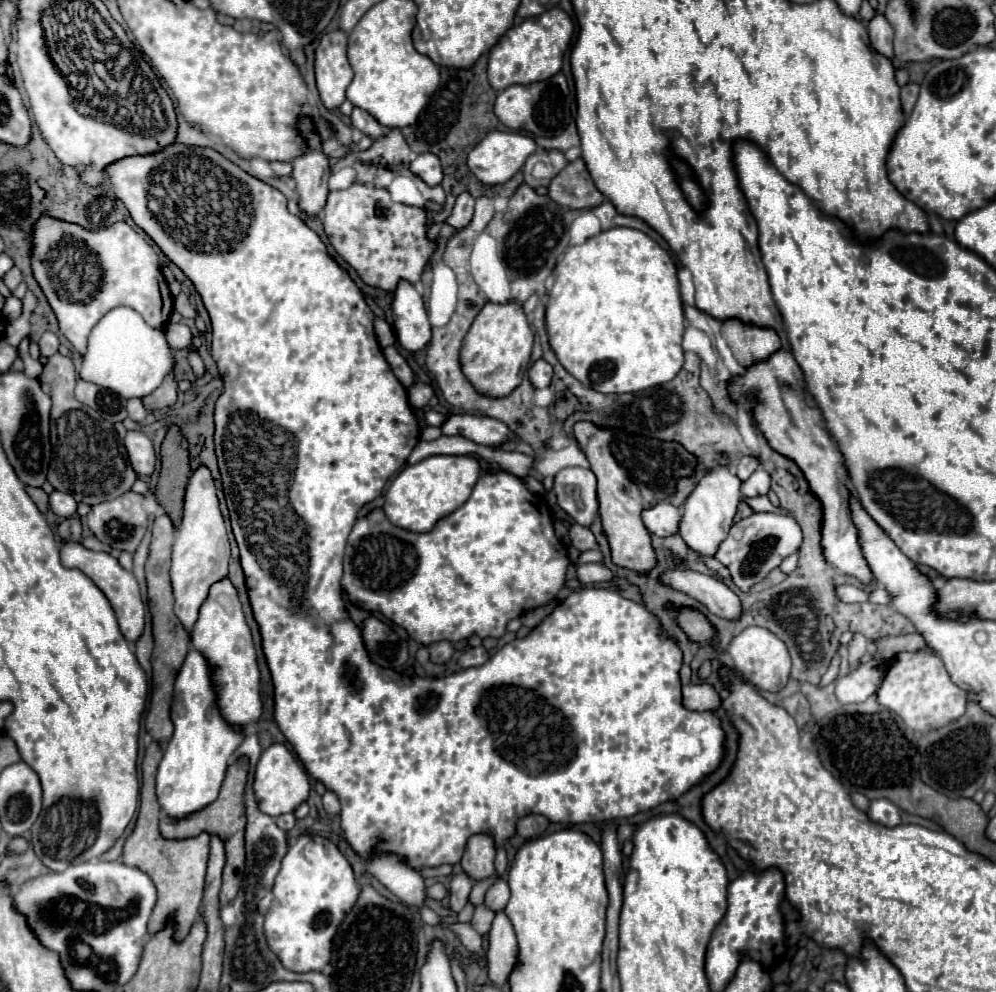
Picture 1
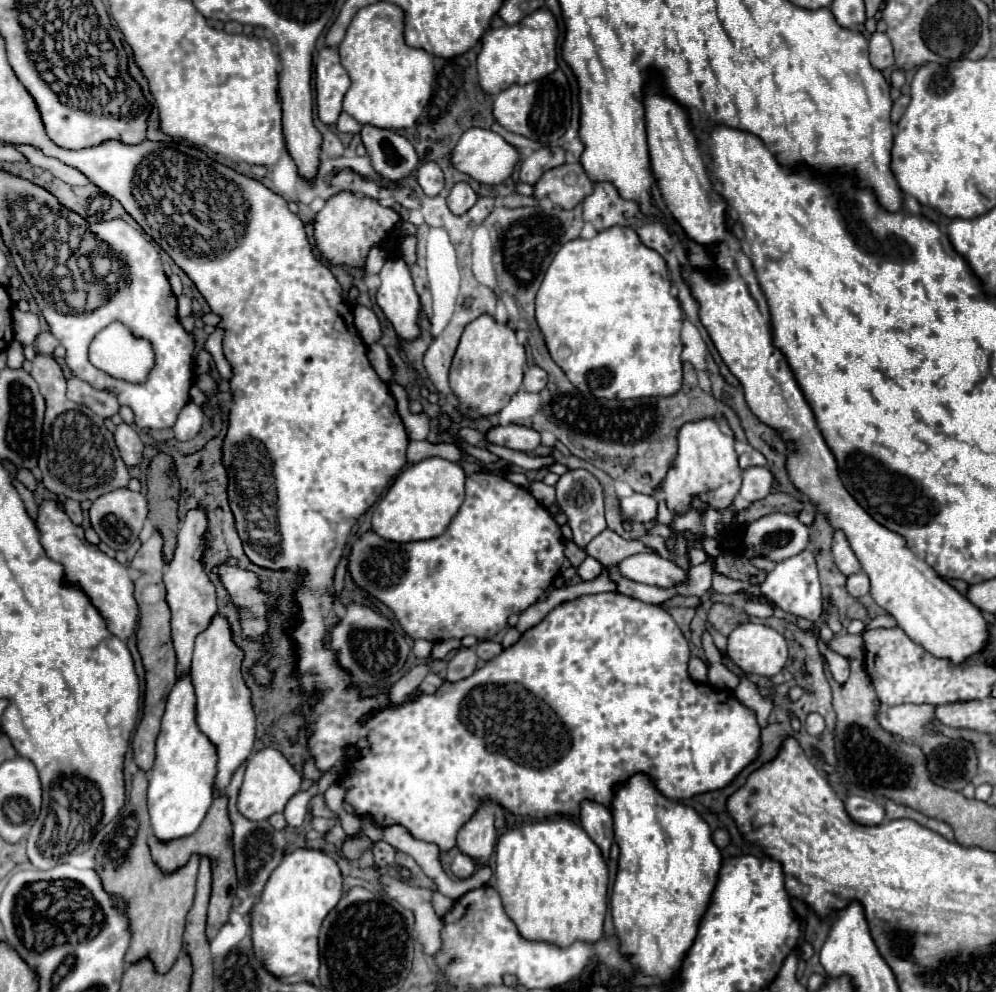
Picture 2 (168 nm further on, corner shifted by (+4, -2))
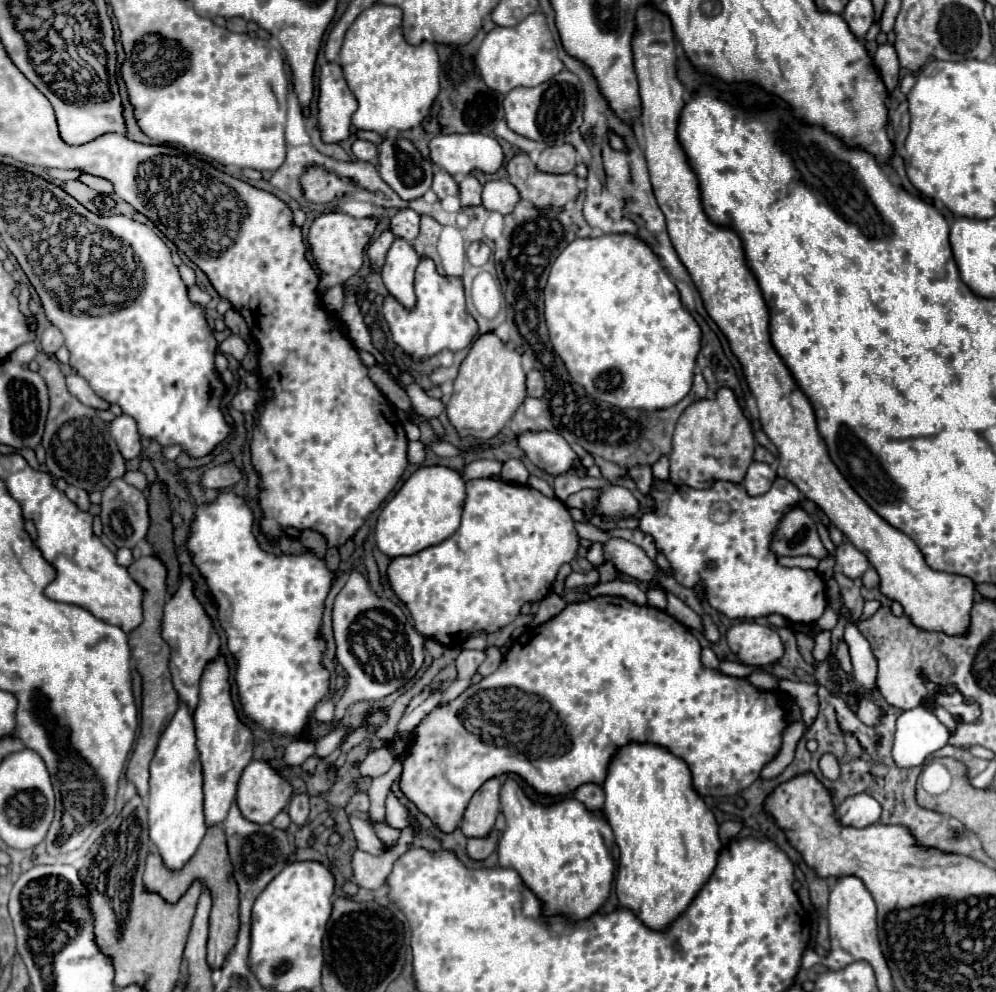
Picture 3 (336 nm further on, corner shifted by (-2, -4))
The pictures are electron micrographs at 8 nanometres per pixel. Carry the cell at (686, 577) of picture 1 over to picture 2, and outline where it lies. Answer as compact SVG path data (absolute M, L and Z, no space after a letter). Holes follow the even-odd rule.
M635 554L625 558L619 566L625 578L649 586L677 586L677 582L685 582L687 574L687 570L671 560L663 560L659 554Z

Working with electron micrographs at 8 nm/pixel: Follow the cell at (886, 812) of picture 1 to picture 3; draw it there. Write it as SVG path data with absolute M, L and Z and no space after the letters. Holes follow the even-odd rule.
M869 794L851 796L837 810L839 824L853 828L865 828L869 824L875 824L879 816L881 816L881 806Z

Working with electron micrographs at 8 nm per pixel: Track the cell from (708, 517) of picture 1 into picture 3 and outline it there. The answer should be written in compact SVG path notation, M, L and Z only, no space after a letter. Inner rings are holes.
M721 386L715 392L715 398L703 398L685 408L679 416L671 458L671 482L687 484L691 488L709 488L715 480L729 480L739 484L753 462L755 438L751 422L743 414L737 396L731 388Z

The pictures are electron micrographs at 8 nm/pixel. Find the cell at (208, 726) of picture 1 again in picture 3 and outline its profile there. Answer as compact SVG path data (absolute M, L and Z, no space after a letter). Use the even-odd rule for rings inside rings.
M185 704L165 728L157 752L149 766L149 840L157 846L163 866L169 872L179 872L187 860L197 852L201 838L207 832L203 822L203 776L201 762L195 748L193 718Z

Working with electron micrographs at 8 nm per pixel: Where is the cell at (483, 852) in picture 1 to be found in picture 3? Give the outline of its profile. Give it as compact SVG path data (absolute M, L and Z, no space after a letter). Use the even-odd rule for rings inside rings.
M491 778L471 798L459 822L459 828L467 838L487 836L491 832L495 818L499 814L499 790L501 790L501 780Z

